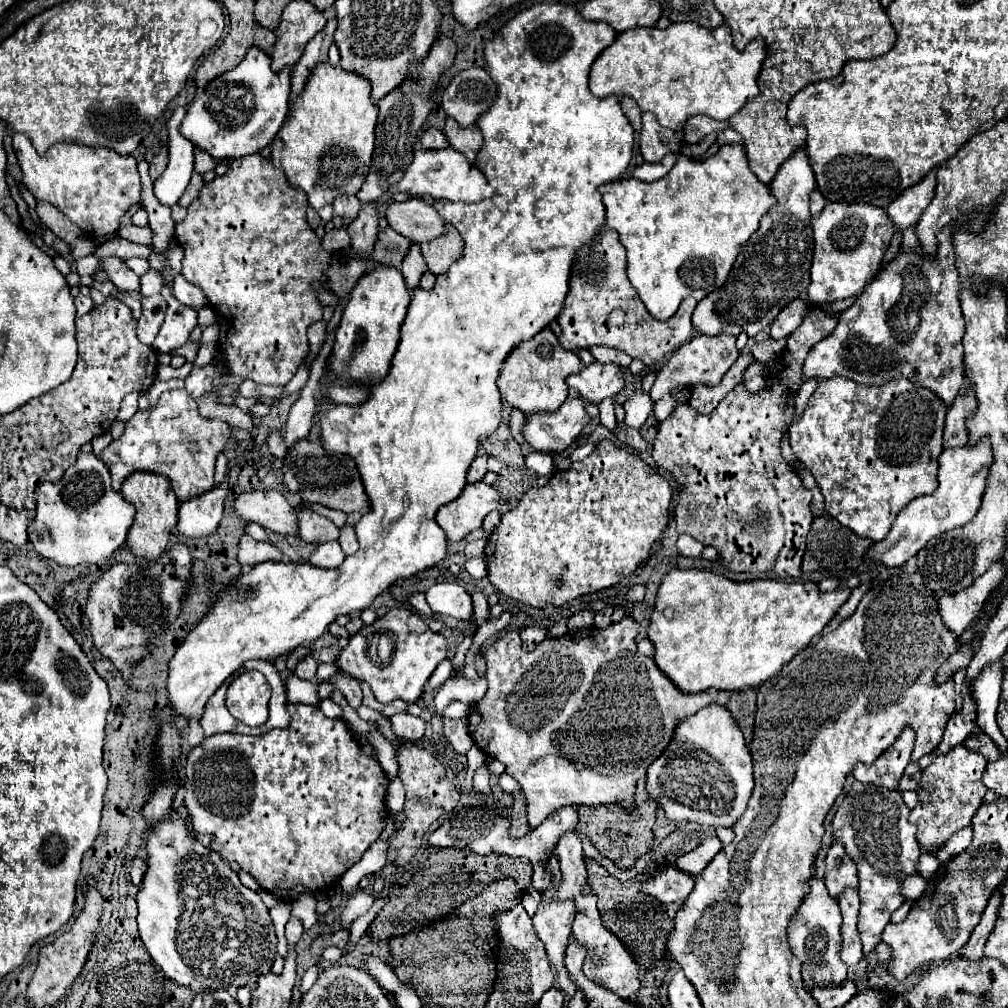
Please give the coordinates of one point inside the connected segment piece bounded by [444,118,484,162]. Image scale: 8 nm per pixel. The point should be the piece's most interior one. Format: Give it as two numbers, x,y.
468,141

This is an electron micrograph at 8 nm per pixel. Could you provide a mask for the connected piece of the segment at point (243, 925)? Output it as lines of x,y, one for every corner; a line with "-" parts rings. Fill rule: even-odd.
162,724
160,738
158,738
158,784
154,794
148,798
140,814
150,818
156,824
156,830
150,834
148,840
148,870
142,882
142,888
136,896
138,900
138,928
140,938
162,972
172,978
174,982
192,988
194,992
200,990
226,990
226,988
256,988
256,982
262,974
272,970
276,950
276,932
268,908
260,900
260,896
246,888
238,874
220,860
218,852
212,852
194,840
194,834
188,828
184,818
174,818
174,768
180,756
180,736
174,724

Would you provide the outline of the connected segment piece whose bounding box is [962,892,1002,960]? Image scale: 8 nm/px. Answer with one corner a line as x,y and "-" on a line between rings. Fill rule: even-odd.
994,892
992,898
988,900
988,906
982,914
978,928
974,928
970,940
964,944
964,952
962,952
964,958
980,960
984,956
984,944
986,944
990,932
994,930
994,922
998,918
998,904
1002,904
1002,892

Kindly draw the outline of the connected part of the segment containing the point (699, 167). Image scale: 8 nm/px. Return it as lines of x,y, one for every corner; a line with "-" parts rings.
724,144
706,160
692,160
680,154
676,166
664,178
656,182
622,178
600,186
600,194
606,206
606,226
618,232
626,248
628,278
648,312
658,320
672,318
686,296
702,300
720,288
734,266
738,250
758,230
760,218
776,204
770,186
756,180
740,144

